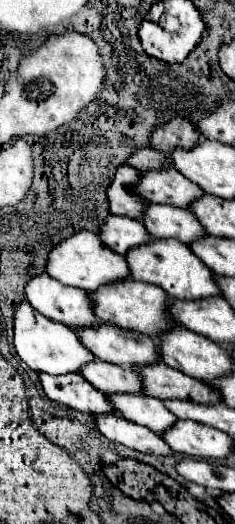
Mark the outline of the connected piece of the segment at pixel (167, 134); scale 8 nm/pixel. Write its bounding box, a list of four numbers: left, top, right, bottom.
[151,118,199,154]

